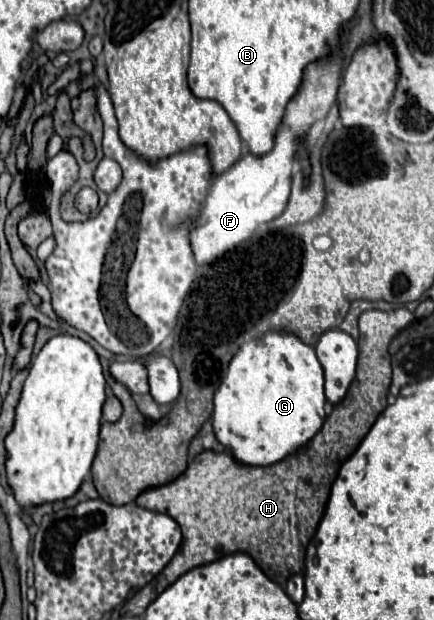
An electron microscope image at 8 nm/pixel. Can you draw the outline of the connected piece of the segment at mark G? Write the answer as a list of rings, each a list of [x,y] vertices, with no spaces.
[[[270,331],[248,341],[230,361],[228,373],[214,395],[214,433],[244,465],[272,465],[306,445],[324,423],[324,371],[314,347],[288,331]]]

